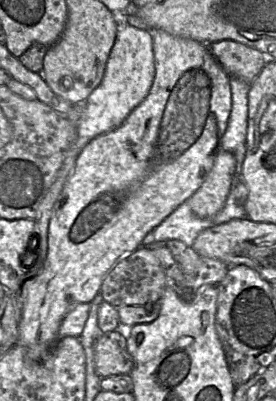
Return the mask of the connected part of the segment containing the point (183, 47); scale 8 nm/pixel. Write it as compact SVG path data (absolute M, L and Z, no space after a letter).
M161 30L153 31L152 37L155 77L148 95L131 111L118 128L93 138L85 145L78 154L74 169L54 204L48 229L47 257L40 274L28 280L29 288L23 299L21 319L18 327L18 343L27 349L32 359L42 359L47 355L50 348L52 348L60 338L60 325L67 313L79 303L91 303L100 292L102 282L110 269L122 257L139 248L148 233L160 225L175 209L200 188L213 168L216 155L222 150L221 139L228 125L232 105L231 87L229 83L230 76L211 54L207 44L188 38L173 36Z

